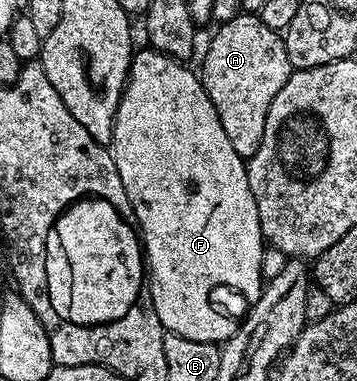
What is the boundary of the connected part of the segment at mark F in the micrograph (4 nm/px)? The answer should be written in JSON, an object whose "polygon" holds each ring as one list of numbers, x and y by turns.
{"polygon":[[152,48,138,49,133,56,133,62,129,66,129,81,125,84,125,90,121,93,121,103,115,116,115,128,113,129,113,140,111,153,115,160,115,168,119,168,119,180,123,180,123,188,129,197,129,203,133,209,133,217,137,219,145,257,147,259,147,277,149,280,149,291,153,297,153,307,159,316,159,320,170,334,178,334,187,340,199,340,200,342,216,342,224,344,231,336,235,336,239,325,238,315,228,314,220,310,213,303,213,290,220,286,226,286,234,290,245,304,251,304,259,300,263,277,261,278,261,265,265,262,265,250,267,243,261,234,259,224,259,208,255,208,255,196,251,196,251,184,249,183,249,172,246,159,231,148,231,140,227,140,227,132,223,132,223,124,219,124,219,116,215,112,215,104,207,96,200,77,188,69,188,65,176,62,175,59,161,54]]}

